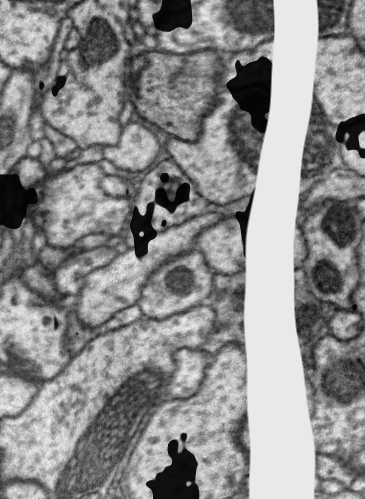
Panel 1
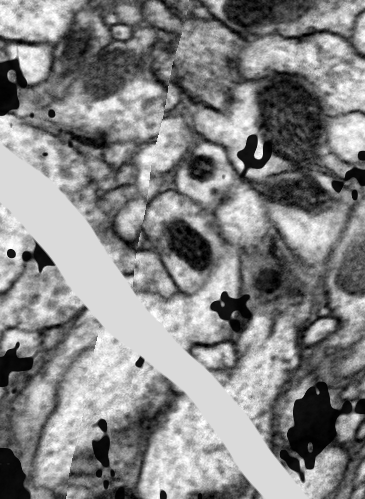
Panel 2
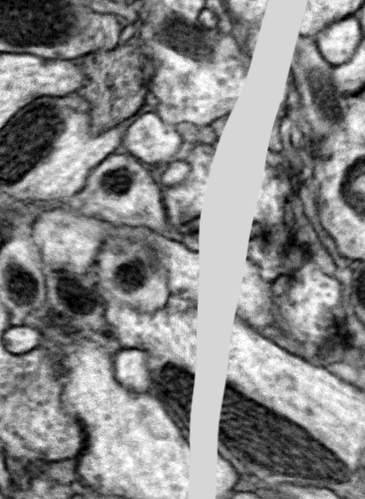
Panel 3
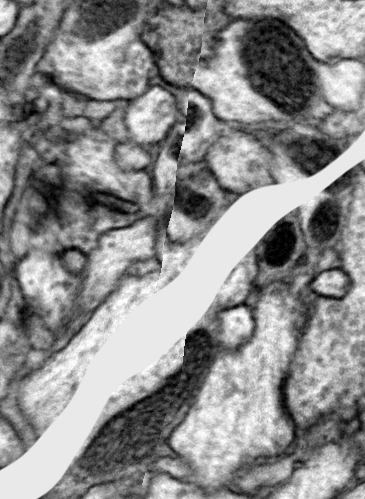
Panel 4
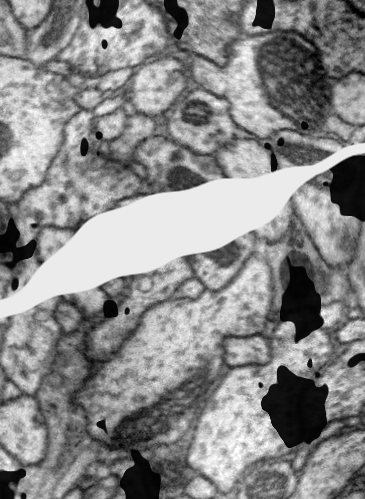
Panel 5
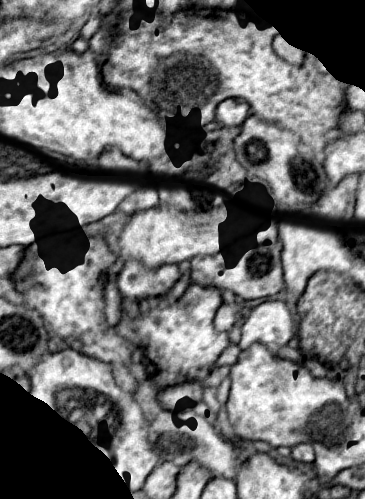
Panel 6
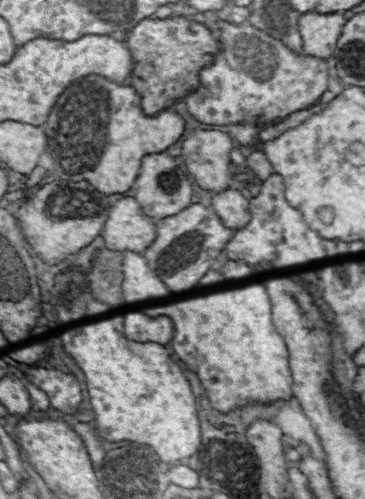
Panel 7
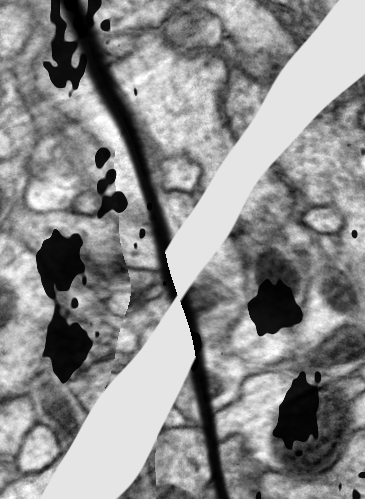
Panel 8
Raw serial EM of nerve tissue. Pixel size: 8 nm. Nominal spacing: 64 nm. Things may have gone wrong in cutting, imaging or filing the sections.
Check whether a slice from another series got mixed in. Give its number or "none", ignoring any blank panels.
none

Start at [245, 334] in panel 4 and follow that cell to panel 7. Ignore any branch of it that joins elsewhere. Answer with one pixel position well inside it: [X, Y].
[136, 328]

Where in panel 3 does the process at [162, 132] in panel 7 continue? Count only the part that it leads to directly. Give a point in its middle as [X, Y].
[40, 148]

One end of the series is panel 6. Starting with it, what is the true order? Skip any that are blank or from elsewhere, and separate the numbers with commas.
6, 1, 3, 4, 8, 5, 2, 7

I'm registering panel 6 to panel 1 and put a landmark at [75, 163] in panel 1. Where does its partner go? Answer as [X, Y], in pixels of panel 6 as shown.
[215, 364]

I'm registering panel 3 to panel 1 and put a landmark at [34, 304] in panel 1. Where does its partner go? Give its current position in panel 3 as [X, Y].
[297, 283]

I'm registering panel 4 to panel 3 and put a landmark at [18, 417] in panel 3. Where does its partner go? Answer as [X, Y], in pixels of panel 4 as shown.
[340, 373]

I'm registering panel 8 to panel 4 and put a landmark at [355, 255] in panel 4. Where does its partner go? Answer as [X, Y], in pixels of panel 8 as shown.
[360, 246]

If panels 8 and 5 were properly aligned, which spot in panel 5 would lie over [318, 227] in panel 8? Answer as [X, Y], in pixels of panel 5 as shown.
[350, 324]

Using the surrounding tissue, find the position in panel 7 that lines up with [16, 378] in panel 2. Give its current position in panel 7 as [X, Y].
[309, 295]

